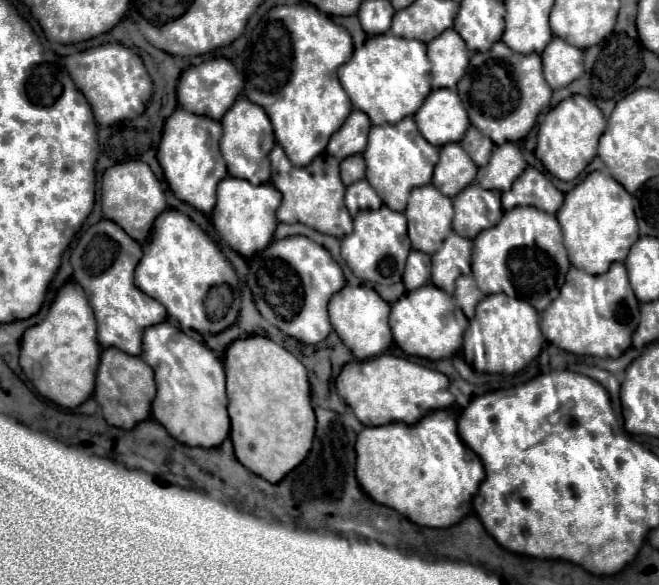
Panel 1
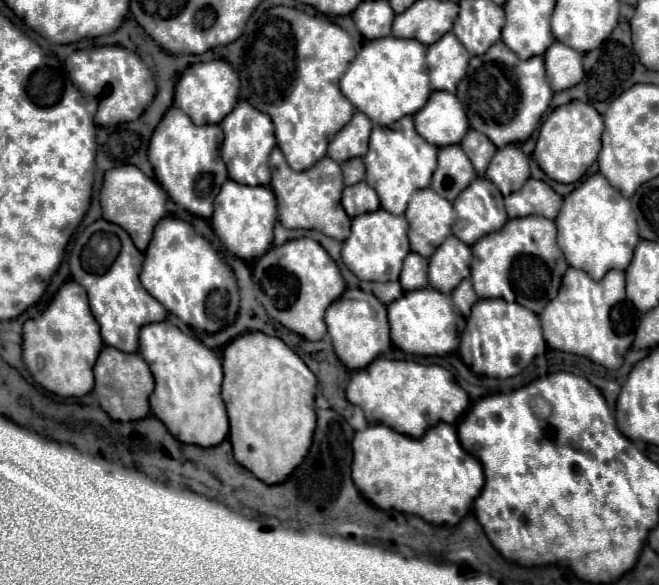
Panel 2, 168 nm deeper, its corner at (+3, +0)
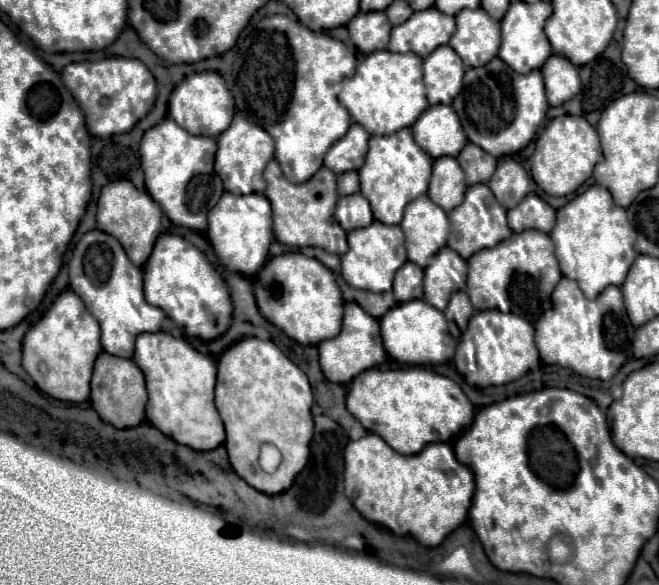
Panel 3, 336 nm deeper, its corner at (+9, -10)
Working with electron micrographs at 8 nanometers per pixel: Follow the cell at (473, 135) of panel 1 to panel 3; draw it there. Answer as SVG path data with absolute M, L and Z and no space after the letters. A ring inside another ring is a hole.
M471 142L465 144L465 148L457 156L457 162L461 164L461 168L465 172L465 180L469 186L487 182L497 166L497 158L493 158L479 146L473 146Z

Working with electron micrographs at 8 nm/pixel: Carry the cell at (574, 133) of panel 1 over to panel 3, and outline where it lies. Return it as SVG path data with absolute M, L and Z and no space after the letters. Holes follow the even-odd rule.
M559 116L553 118L543 134L537 138L535 154L529 158L531 176L541 190L551 196L567 196L575 192L593 172L593 166L601 160L601 146L595 128L583 116Z

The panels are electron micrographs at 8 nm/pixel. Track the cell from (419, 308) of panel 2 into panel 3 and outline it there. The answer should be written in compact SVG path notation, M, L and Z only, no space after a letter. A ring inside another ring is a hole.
M413 300L413 302L403 302L393 306L381 322L381 336L383 336L383 346L387 354L403 364L439 364L455 354L457 342L453 336L447 332L447 318L443 316L441 310L435 306L429 306L425 300Z

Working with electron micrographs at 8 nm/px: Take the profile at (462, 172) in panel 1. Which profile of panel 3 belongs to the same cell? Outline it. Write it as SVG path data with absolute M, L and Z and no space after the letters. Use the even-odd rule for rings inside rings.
M437 158L433 162L433 174L429 180L429 198L437 202L445 212L461 204L465 194L465 174L455 158Z

